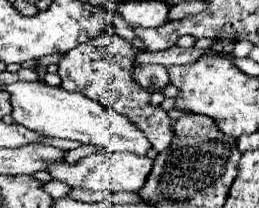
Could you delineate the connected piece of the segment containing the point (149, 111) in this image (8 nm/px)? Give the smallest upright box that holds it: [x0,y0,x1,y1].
[58,25,174,153]

